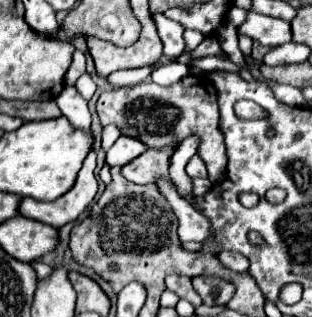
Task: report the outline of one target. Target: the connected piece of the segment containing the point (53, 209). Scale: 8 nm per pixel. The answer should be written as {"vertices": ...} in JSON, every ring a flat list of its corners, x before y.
{"vertices":[[91,150,69,192,65,192,53,202,37,202,23,198,19,206,19,214,55,228,61,228,67,222,75,222,97,194,97,180,93,170,95,170,95,152]]}

